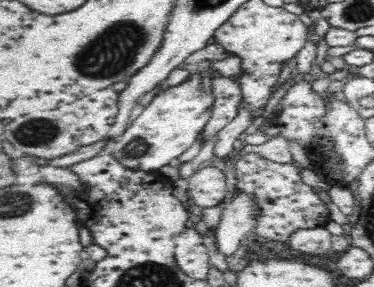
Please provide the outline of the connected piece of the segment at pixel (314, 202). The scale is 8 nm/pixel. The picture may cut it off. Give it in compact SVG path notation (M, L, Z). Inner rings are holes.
M248 153L236 161L236 192L246 192L258 204L257 225L253 231L263 241L286 243L299 229L324 228L330 214L314 187L302 182L298 162L280 164L258 154Z

